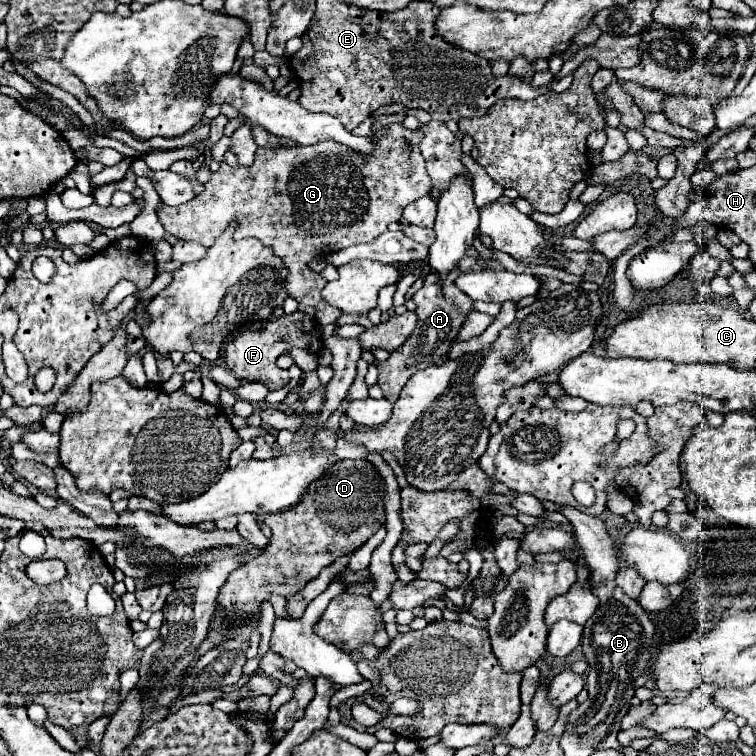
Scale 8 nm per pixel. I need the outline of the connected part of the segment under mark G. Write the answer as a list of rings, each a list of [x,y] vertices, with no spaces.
[[[392,123],[388,127],[384,127],[380,133],[374,135],[374,143],[376,143],[376,149],[370,157],[362,157],[358,153],[354,153],[352,149],[346,149],[346,145],[340,145],[336,141],[322,141],[322,143],[316,143],[316,145],[310,145],[310,147],[292,147],[292,149],[284,149],[284,147],[278,147],[278,149],[258,149],[255,154],[254,163],[250,167],[230,167],[226,163],[220,163],[220,169],[210,173],[210,179],[208,179],[208,205],[196,205],[196,215],[200,215],[202,221],[160,221],[164,225],[164,229],[174,235],[176,239],[180,241],[196,241],[204,247],[210,247],[214,243],[214,239],[228,227],[230,221],[238,221],[240,227],[236,229],[234,237],[236,239],[242,239],[242,237],[258,237],[264,245],[270,245],[274,249],[274,253],[286,263],[290,275],[286,279],[286,289],[288,289],[288,295],[294,297],[300,305],[318,305],[320,301],[324,301],[322,297],[322,289],[327,281],[323,279],[319,274],[314,273],[308,269],[308,261],[312,261],[314,257],[324,257],[328,253],[334,253],[338,249],[344,249],[344,247],[350,247],[350,245],[356,245],[356,243],[368,243],[372,239],[376,239],[380,233],[386,231],[386,225],[392,223],[392,221],[400,221],[402,217],[402,211],[408,203],[416,201],[418,197],[424,197],[430,193],[432,189],[432,181],[426,173],[426,167],[424,167],[424,159],[418,151],[418,143],[420,143],[420,135],[410,131],[410,129],[404,129],[400,123]]]

